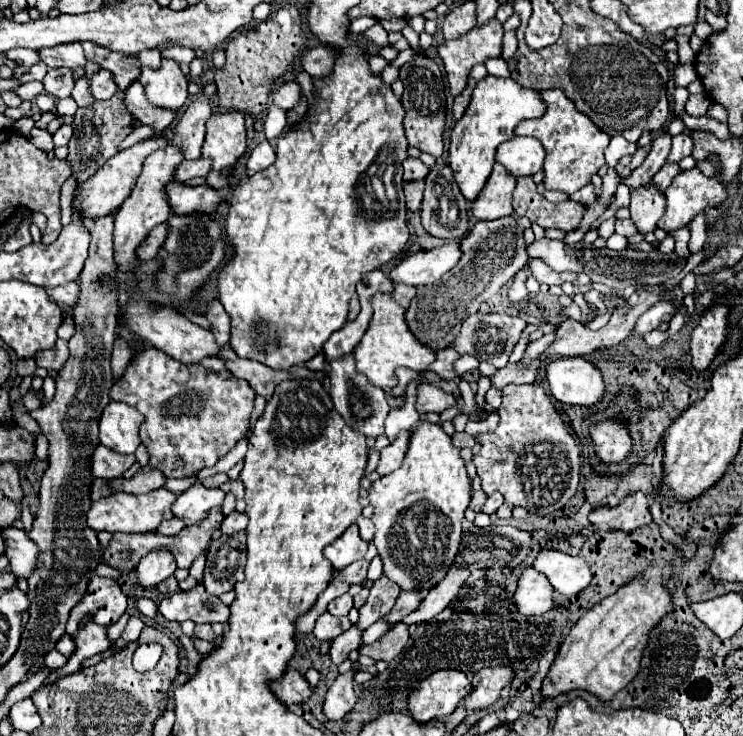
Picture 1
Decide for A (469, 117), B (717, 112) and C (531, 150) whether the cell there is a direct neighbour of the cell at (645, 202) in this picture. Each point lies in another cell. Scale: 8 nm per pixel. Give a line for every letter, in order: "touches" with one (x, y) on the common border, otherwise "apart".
A: apart
B: apart
C: apart

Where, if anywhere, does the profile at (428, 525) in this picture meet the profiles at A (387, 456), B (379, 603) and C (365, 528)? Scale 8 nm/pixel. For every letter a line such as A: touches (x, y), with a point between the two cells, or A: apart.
A: touches (402, 458)
B: touches (393, 581)
C: touches (373, 526)

